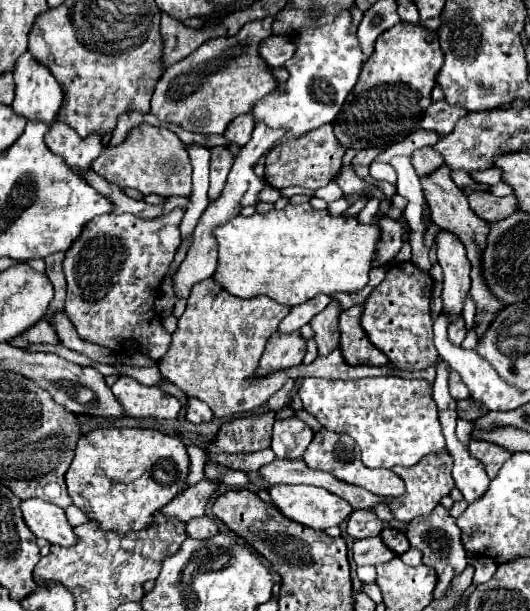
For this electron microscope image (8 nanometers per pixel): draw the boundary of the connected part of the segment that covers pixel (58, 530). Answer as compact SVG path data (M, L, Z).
M40 499L22 501L20 509L28 529L36 537L44 537L52 545L64 545L64 547L76 545L76 535L64 515L64 509Z

